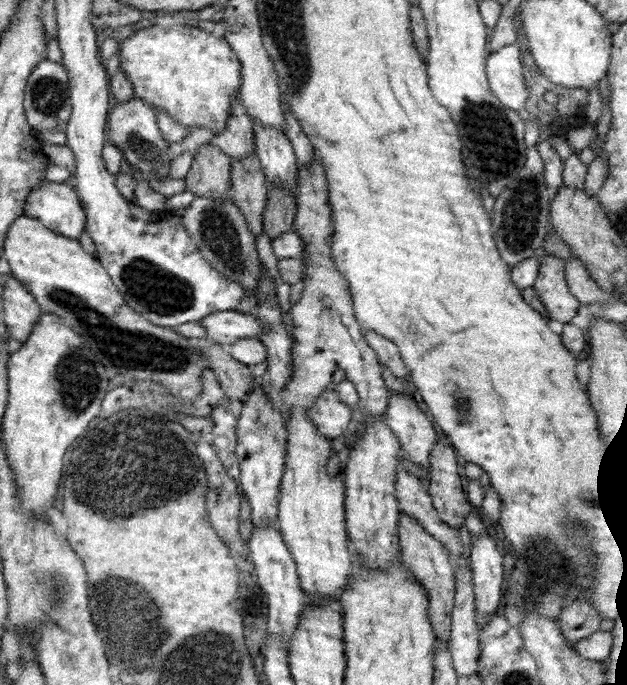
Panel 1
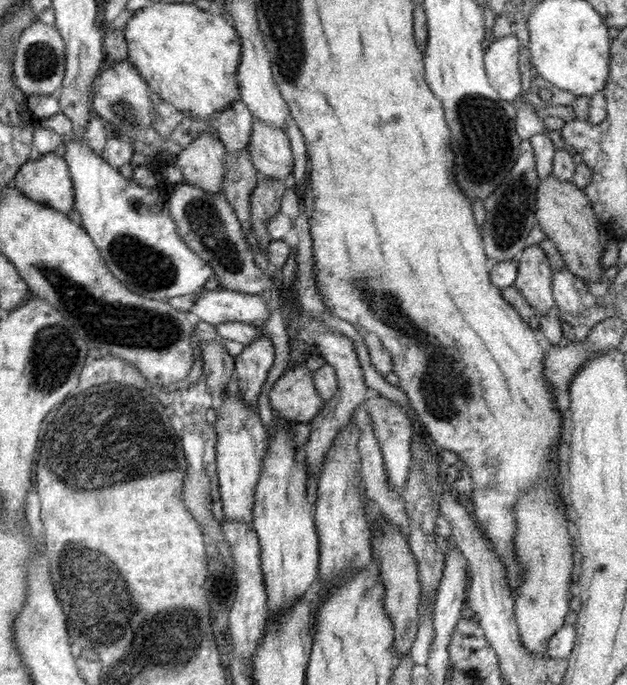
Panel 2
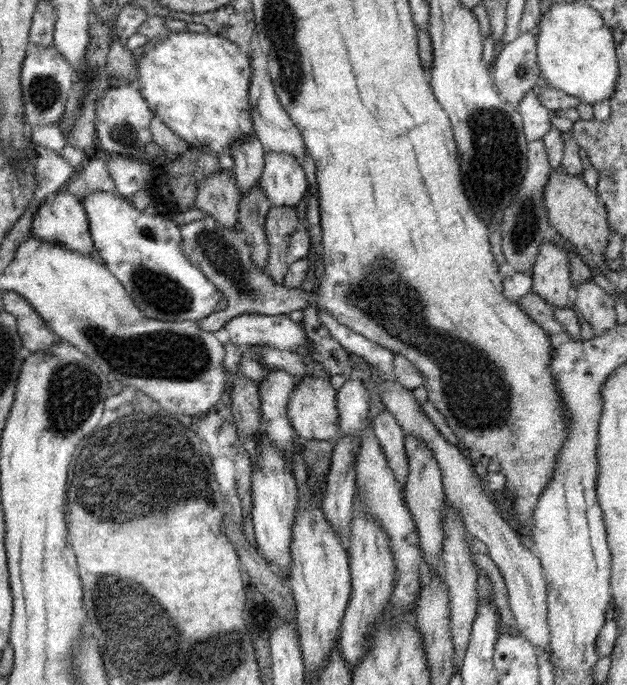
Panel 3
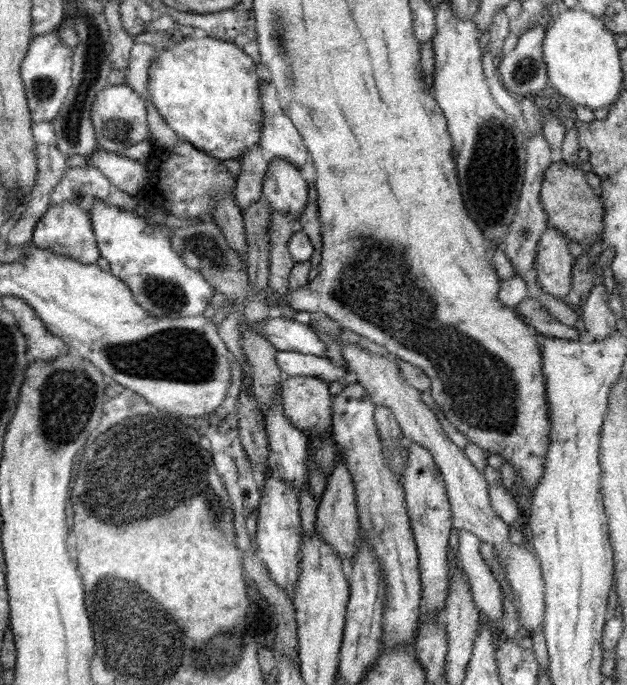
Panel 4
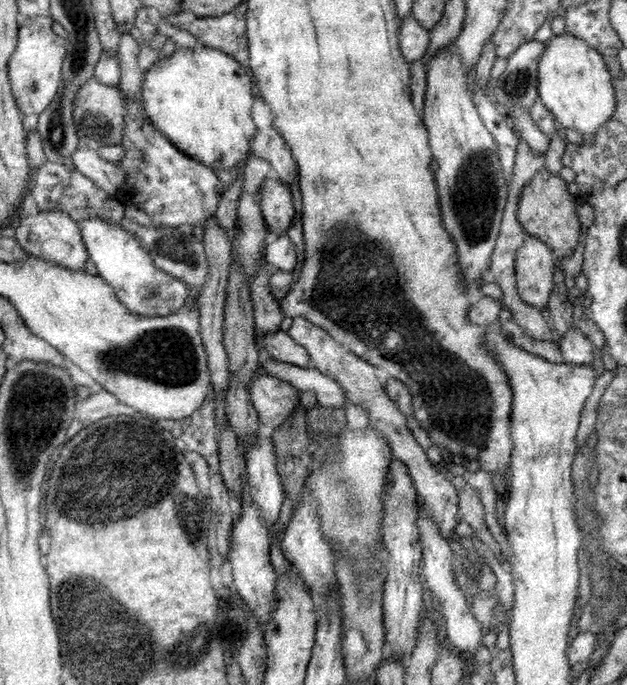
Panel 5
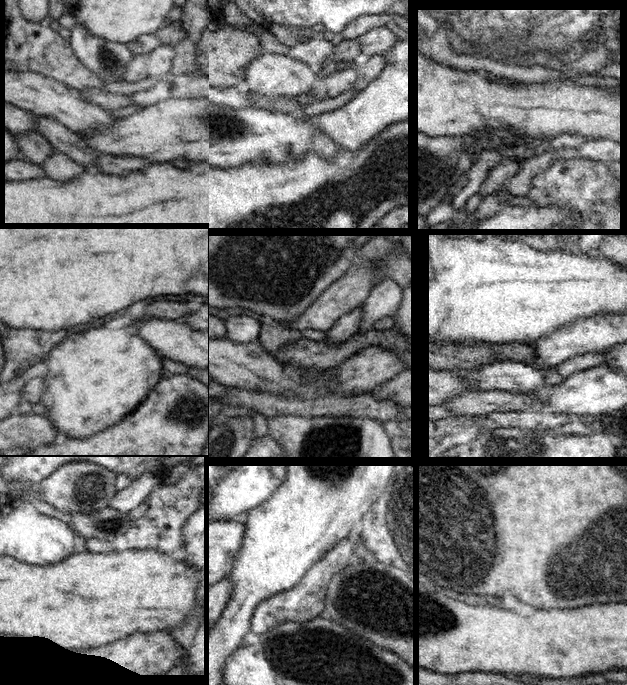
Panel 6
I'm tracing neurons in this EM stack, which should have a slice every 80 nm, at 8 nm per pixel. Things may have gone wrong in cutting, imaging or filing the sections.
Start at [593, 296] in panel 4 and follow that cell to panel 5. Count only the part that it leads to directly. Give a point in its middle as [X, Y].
[576, 349]

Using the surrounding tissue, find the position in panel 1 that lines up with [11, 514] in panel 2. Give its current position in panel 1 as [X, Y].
[43, 548]

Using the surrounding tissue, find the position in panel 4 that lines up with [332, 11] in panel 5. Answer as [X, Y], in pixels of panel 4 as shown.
[341, 3]

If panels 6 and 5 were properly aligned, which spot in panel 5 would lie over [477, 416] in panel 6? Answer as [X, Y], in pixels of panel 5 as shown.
[222, 481]

